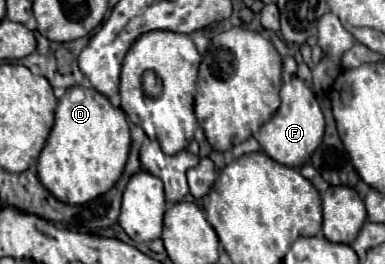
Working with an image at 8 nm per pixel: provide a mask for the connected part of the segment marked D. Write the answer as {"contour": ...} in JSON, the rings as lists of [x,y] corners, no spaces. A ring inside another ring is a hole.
{"contour":[[[74,86],[67,90],[62,99],[58,99],[54,127],[38,159],[38,177],[42,171],[42,177],[40,177],[42,185],[60,201],[72,203],[72,205],[86,203],[96,199],[98,195],[104,195],[114,187],[114,183],[120,179],[124,171],[128,151],[130,151],[130,125],[128,125],[126,113],[120,107],[114,107],[110,99],[98,93],[94,87]]]}

